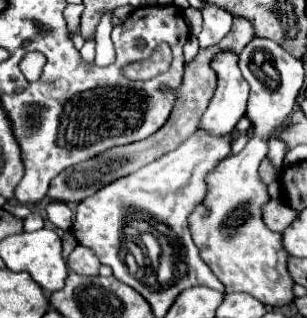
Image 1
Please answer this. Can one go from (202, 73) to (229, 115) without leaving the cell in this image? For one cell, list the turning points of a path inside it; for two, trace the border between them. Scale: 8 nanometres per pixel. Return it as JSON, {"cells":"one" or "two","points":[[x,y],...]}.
{"cells":"two","points":[[200,121],[217,88],[218,78],[215,70],[211,67],[211,61],[220,52]]}

